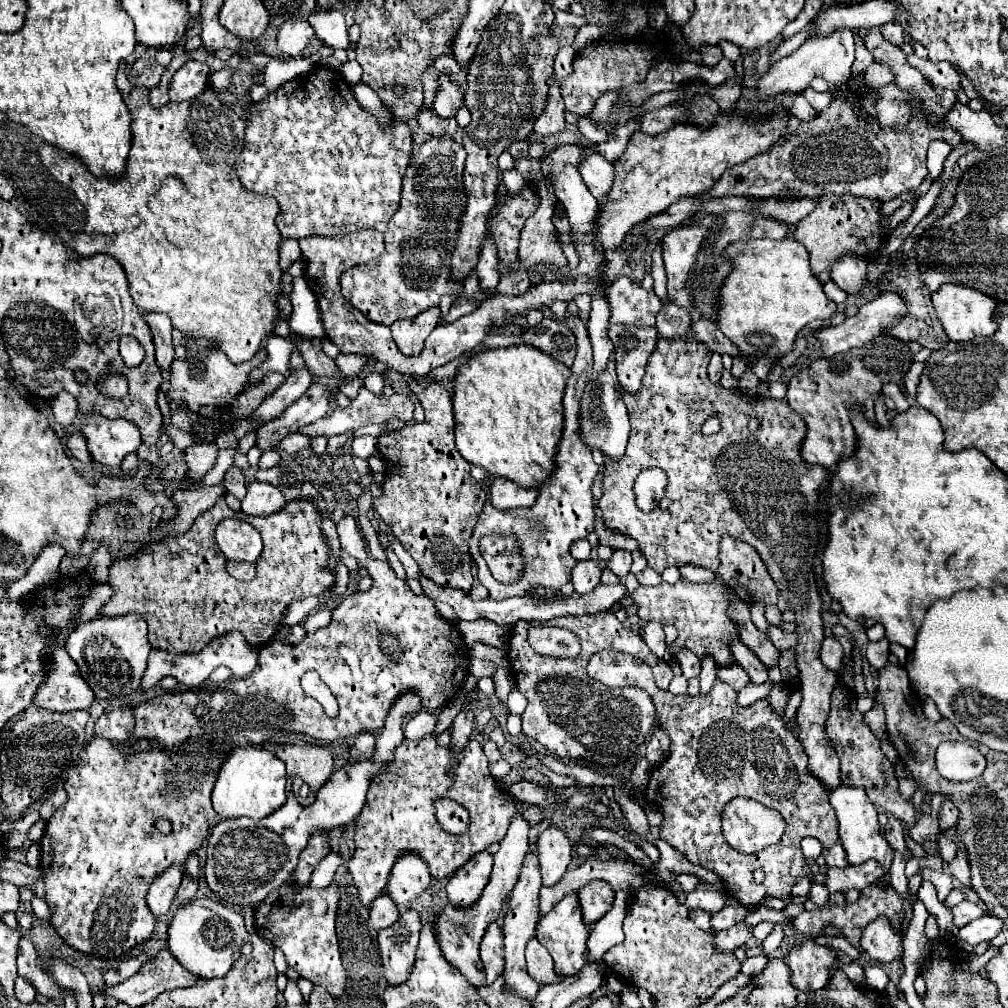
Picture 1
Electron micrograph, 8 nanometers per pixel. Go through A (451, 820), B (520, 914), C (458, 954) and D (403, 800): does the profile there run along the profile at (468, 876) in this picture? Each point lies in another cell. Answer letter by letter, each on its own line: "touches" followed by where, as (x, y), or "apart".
A: apart
B: apart
C: touches (482, 893)
D: touches (466, 862)

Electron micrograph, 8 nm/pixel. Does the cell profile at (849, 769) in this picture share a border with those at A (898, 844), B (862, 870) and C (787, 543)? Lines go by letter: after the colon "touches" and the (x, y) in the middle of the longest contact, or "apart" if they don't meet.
A: touches (898, 820)
B: apart
C: touches (828, 737)

